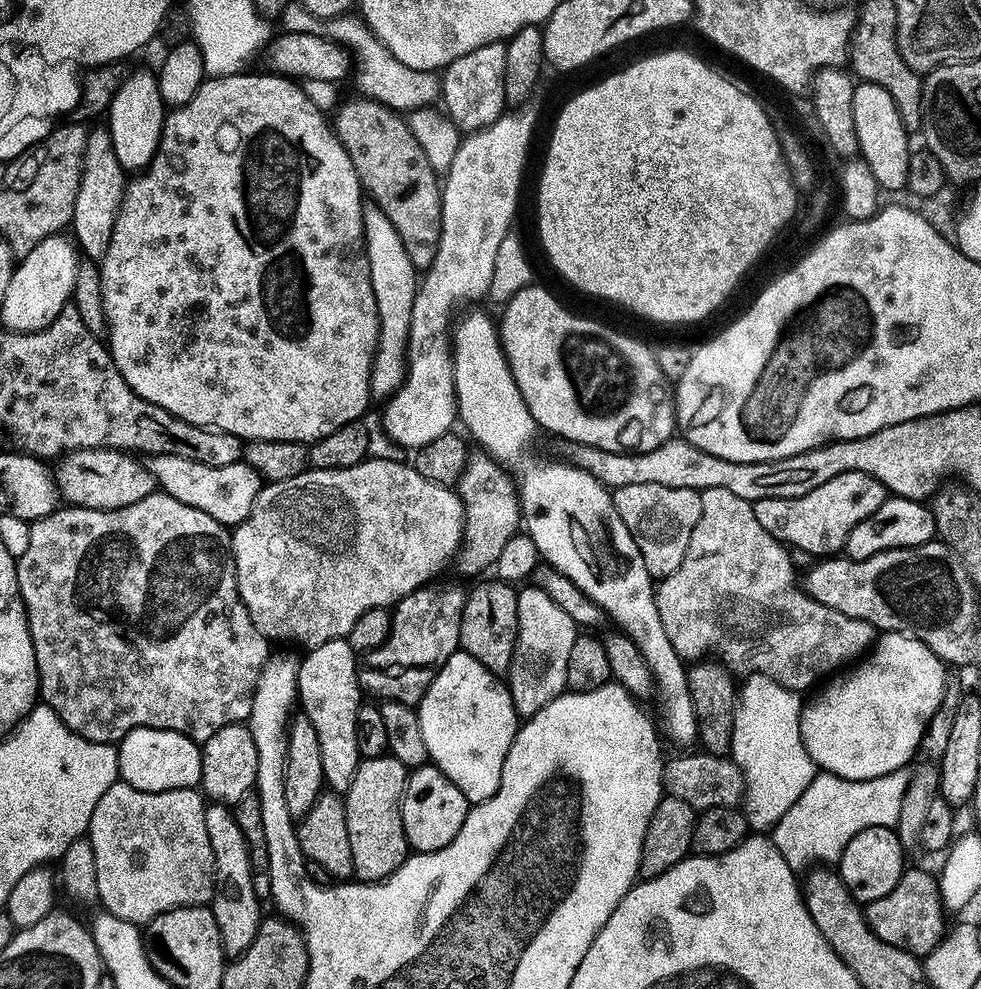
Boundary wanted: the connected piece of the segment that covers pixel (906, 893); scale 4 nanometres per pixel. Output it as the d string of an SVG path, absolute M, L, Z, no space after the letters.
M905 867L898 886L894 886L890 894L882 894L882 898L863 905L863 910L870 930L874 930L882 942L890 942L890 946L898 946L898 950L906 950L917 958L933 952L946 935L946 909L940 897L939 879L920 868Z

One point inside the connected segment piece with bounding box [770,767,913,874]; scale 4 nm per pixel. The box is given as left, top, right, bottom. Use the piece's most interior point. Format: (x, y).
(832, 809)

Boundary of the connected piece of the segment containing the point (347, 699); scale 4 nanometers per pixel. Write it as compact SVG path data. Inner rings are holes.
M342 639L322 642L322 646L307 649L305 656L308 657L300 660L296 675L298 704L303 715L314 722L314 730L318 730L325 785L331 791L344 794L350 782L354 782L354 774L362 759L356 733L356 719L362 703L358 653L350 647L347 639Z

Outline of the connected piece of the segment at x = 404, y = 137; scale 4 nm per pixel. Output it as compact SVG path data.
M355 98L348 100L336 112L334 131L342 142L350 162L360 179L361 189L372 199L371 203L390 218L394 230L398 230L398 238L402 238L402 246L406 246L406 254L410 254L410 262L418 270L431 268L436 257L436 247L440 237L440 194L441 181L435 168L426 162L426 154L422 154L422 146L418 146L418 138L408 128L407 119L395 108L388 108L377 100Z

